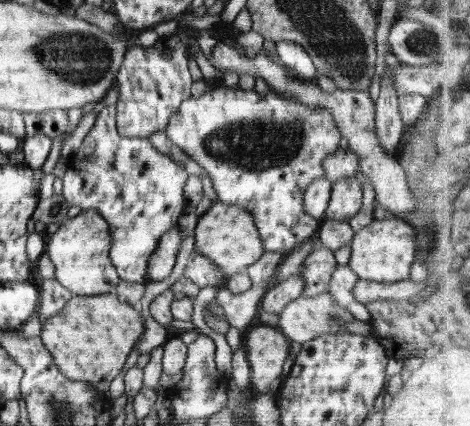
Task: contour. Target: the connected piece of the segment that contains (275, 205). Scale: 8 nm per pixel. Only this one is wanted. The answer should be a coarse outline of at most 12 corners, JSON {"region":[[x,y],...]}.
{"region":[[209,84],[164,131],[267,252],[317,234],[302,195],[329,110]]}

